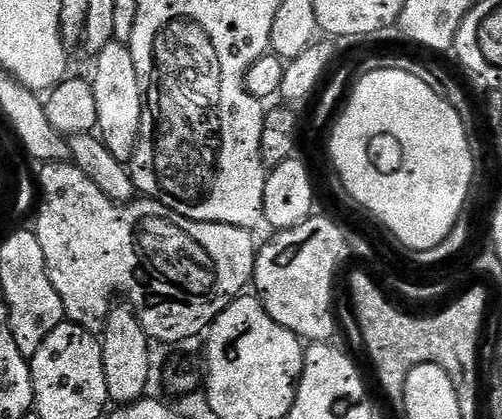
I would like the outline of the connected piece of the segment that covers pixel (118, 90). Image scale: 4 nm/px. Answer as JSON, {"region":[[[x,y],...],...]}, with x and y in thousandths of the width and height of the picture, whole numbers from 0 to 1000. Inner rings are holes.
{"region":[[[227,98],[205,107],[205,117],[191,124],[189,141],[193,141],[193,162],[187,165],[185,179],[181,177],[193,263],[189,313],[201,341],[221,365],[221,375],[255,391],[269,365],[281,305],[285,191],[269,165],[269,146],[261,136],[255,110],[247,103]]]}

